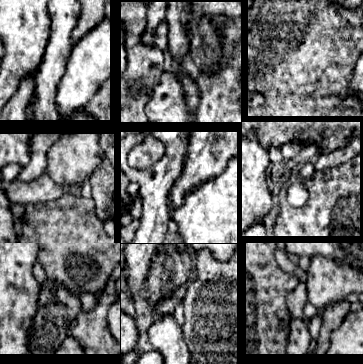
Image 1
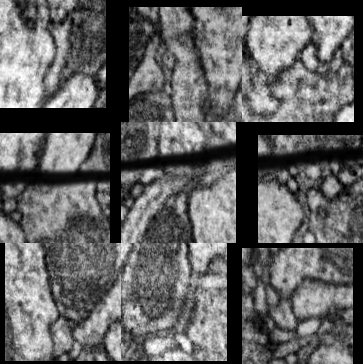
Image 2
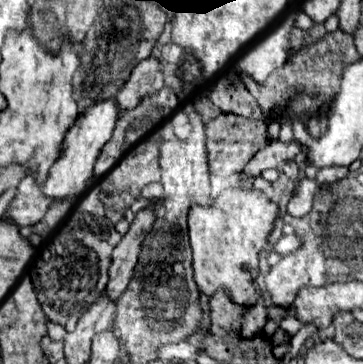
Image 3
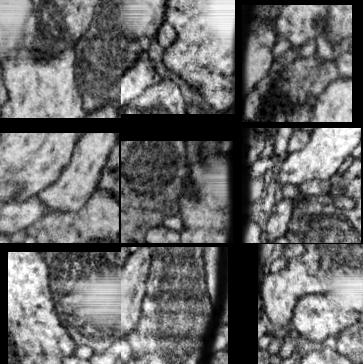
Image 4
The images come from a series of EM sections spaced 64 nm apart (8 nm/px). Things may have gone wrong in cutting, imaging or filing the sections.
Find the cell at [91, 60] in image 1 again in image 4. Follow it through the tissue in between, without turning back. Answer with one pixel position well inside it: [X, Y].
[70, 193]

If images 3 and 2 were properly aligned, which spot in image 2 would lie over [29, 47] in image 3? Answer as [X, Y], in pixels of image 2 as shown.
[6, 37]

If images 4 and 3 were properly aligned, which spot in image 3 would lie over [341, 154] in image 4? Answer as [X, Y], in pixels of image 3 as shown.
[361, 142]

